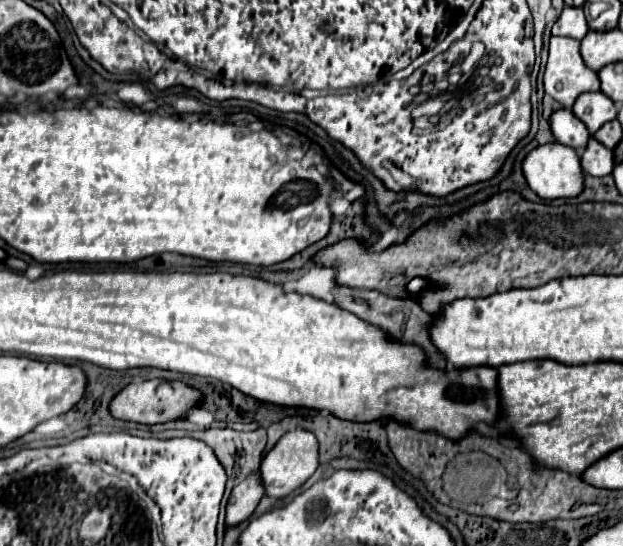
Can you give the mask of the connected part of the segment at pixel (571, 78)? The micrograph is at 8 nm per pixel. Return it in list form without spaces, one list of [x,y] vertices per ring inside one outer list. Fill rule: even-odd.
[[[551,37],[545,67],[545,93],[571,109],[577,95],[599,89],[599,77],[581,59],[581,41],[571,37]]]

